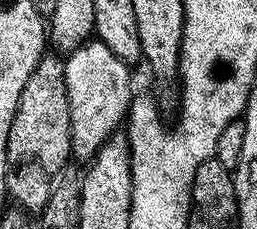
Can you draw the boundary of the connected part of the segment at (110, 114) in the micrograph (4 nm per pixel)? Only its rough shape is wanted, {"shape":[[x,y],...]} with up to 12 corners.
{"shape":[[88,39],[66,54],[71,152],[94,157],[128,116],[128,62]]}

